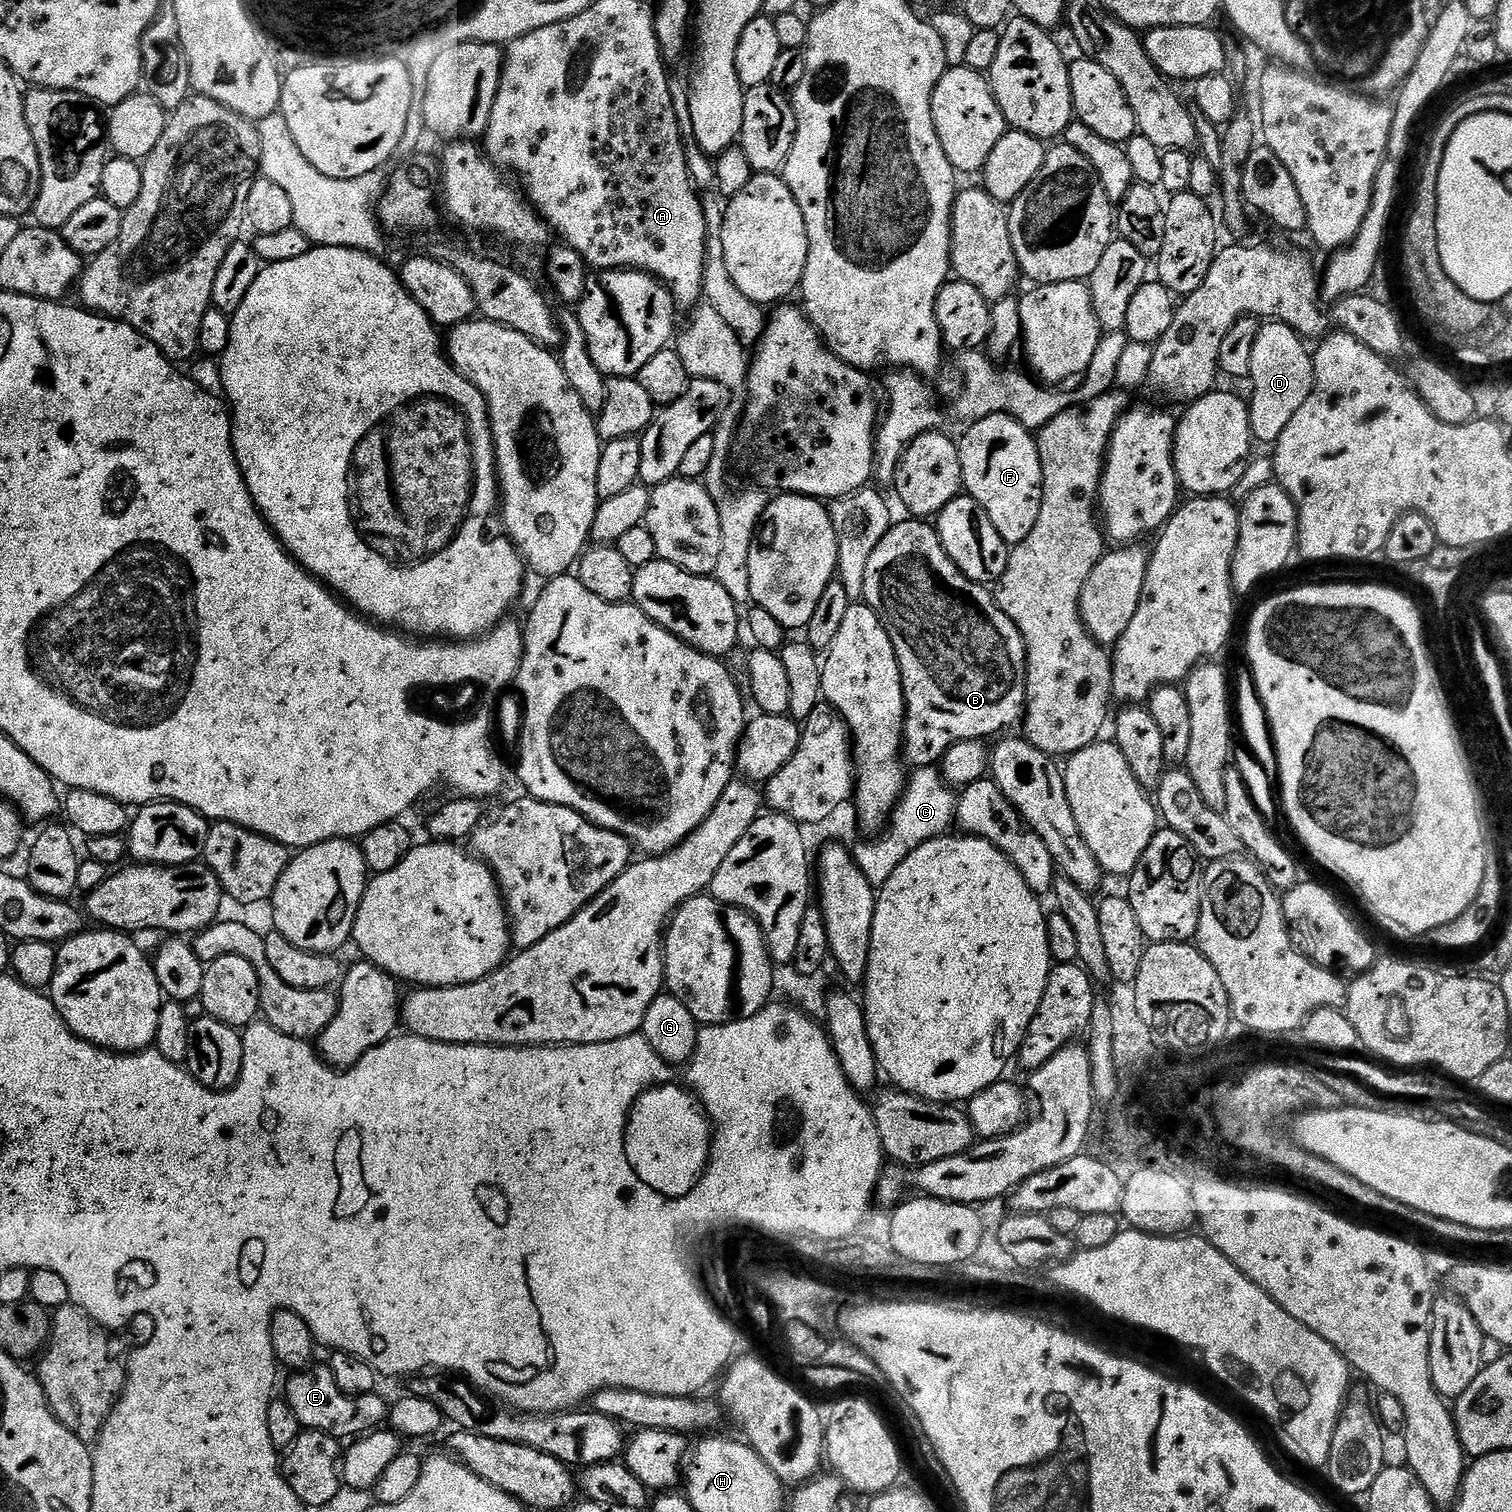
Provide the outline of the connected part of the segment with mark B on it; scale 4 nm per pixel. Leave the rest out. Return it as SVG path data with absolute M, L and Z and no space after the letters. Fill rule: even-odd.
M907 518L901 522L893 523L888 533L874 546L874 554L870 554L870 566L866 566L866 586L862 597L863 603L869 604L883 622L886 634L890 634L890 642L894 642L894 650L898 658L898 666L902 674L902 686L904 687L904 701L906 702L906 718L904 719L904 746L902 756L913 769L931 768L939 765L943 760L946 750L958 742L967 740L984 740L1011 724L1019 725L1024 718L1024 705L1028 702L1028 651L1024 645L1022 634L1014 622L1010 622L1008 615L996 605L996 597L983 584L976 584L946 554L946 550L940 541L940 535L936 533L931 523L920 518Z

